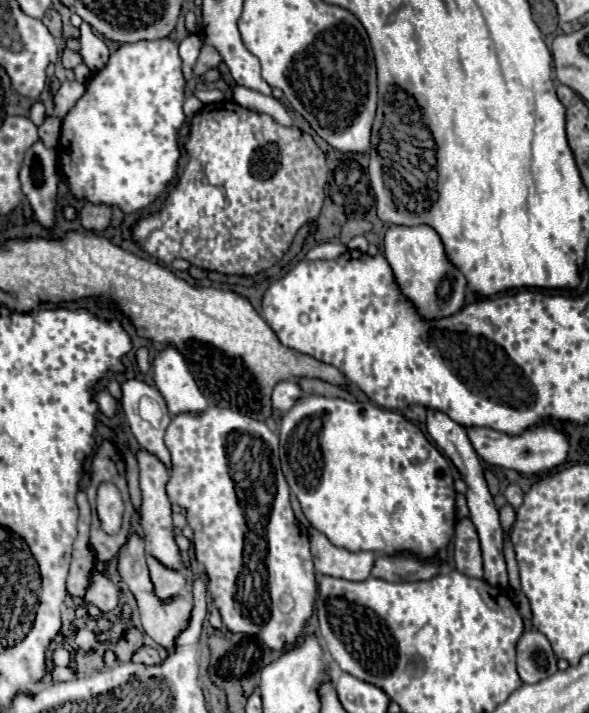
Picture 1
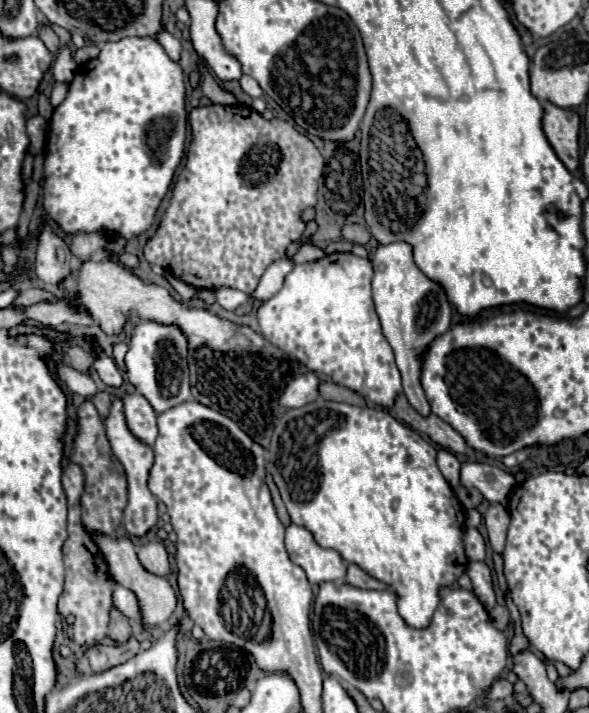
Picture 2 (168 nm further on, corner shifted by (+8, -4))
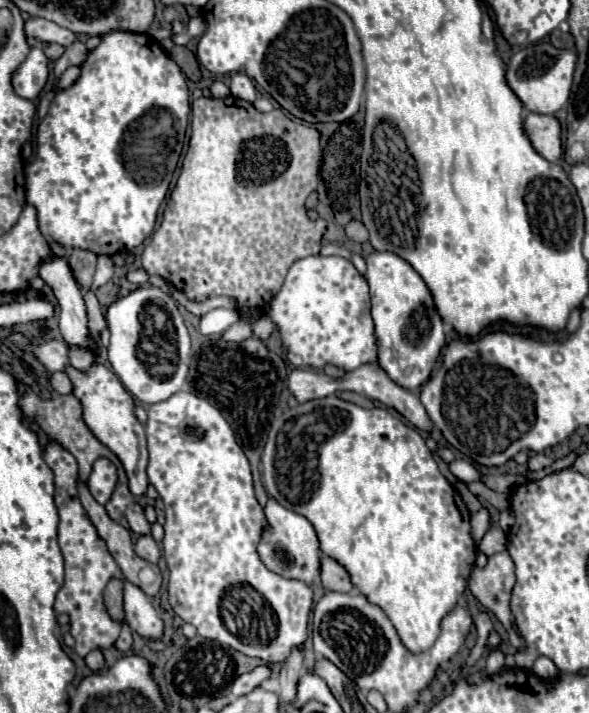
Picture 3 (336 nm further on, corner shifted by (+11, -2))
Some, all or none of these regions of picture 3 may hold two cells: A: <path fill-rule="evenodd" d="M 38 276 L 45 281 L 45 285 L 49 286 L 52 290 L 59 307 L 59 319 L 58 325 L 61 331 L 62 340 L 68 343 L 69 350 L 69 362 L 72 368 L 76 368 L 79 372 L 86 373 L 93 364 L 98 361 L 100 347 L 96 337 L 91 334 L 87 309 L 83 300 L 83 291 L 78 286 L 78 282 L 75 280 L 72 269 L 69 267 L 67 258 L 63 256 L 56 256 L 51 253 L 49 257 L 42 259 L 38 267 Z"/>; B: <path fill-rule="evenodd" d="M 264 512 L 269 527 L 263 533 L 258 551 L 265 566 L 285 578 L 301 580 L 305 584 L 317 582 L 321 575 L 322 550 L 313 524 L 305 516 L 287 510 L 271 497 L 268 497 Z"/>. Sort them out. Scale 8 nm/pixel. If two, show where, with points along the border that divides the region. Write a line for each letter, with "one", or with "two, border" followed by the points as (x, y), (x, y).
A: two, border (69, 346), (75, 345), (86, 349), (97, 358)
B: one

